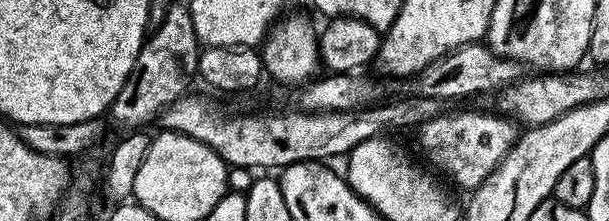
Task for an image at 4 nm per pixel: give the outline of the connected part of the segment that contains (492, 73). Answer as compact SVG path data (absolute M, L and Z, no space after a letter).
M488 44L464 45L439 59L435 59L423 71L412 78L412 92L419 97L435 97L442 103L453 101L456 97L473 97L476 93L499 91L506 85L521 80L523 67L517 61L499 57Z

